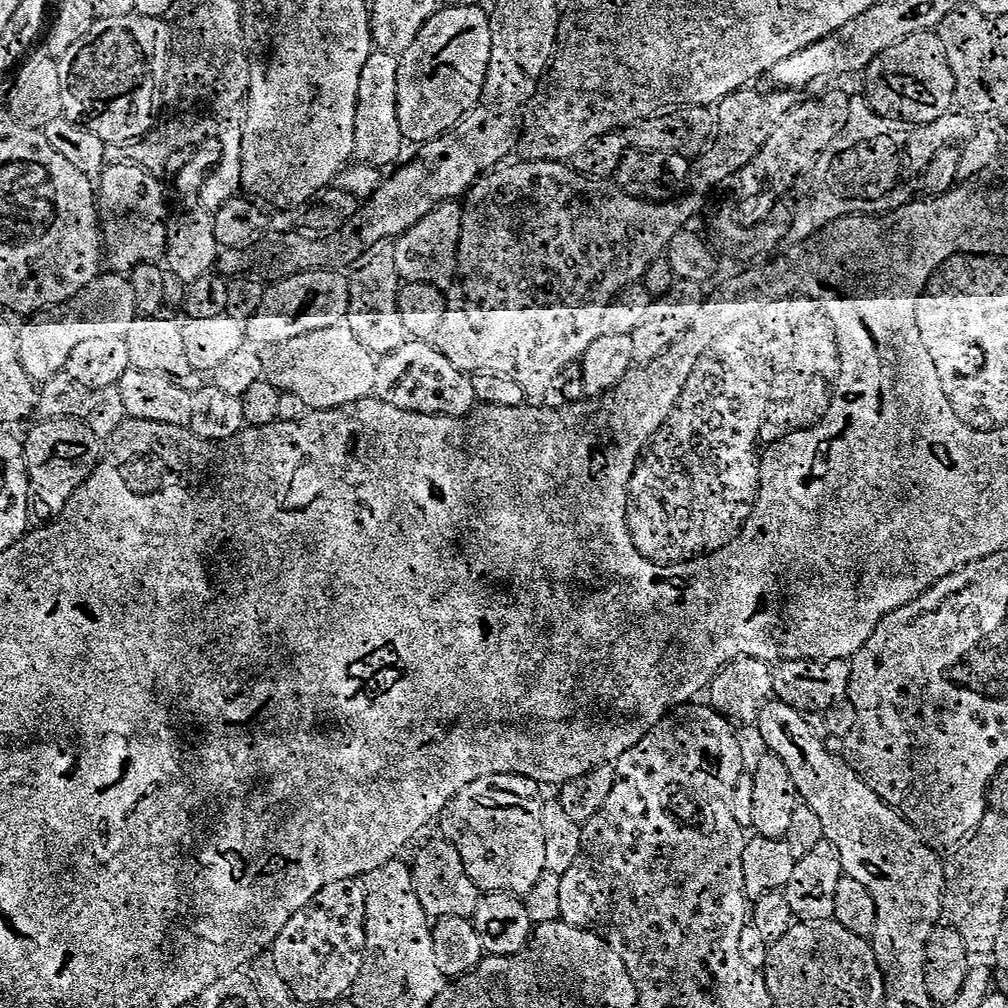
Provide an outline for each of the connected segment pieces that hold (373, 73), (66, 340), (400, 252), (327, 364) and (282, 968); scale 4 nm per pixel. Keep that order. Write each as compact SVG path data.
M373 51L366 66L362 66L362 78L358 78L358 106L354 118L355 159L361 165L377 170L391 169L397 163L395 160L399 158L400 151L406 147L404 135L398 126L397 63L397 57Z
M101 274L95 280L91 280L82 291L68 301L67 304L55 309L51 314L41 315L39 318L29 319L18 328L16 336L16 350L20 358L20 365L26 370L26 374L34 382L43 382L61 375L66 366L66 358L70 358L71 352L82 342L109 340L123 340L126 330L138 319L134 294L131 283L120 274Z
M456 202L440 204L433 212L426 214L418 226L406 230L406 234L396 237L394 241L394 266L398 266L398 274L404 284L432 284L433 287L444 290L451 285L456 275L456 255L462 238L462 218L464 213L461 205Z
M344 326L281 339L273 348L263 349L260 361L264 367L265 380L269 380L280 393L294 394L294 398L300 398L310 410L331 412L334 408L367 401L373 395L377 361L369 352L362 350L362 346L358 346L358 338L354 338L354 334L350 334Z
M343 880L334 882L318 894L314 894L314 898L310 898L310 902L306 902L306 906L302 906L302 910L298 910L298 914L294 914L294 918L290 918L286 926L282 926L282 934L274 938L270 955L274 962L276 980L284 983L281 984L283 991L291 994L297 1005L332 1004L343 996L345 999L351 993L364 961L365 922L364 887L360 885L359 880Z

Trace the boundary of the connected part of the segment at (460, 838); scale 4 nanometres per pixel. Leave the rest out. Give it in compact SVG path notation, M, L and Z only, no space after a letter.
M487 776L470 782L449 802L438 817L439 835L458 850L464 872L481 893L506 892L510 896L523 898L545 876L546 854L542 851L542 810L539 800L541 789L523 776Z

